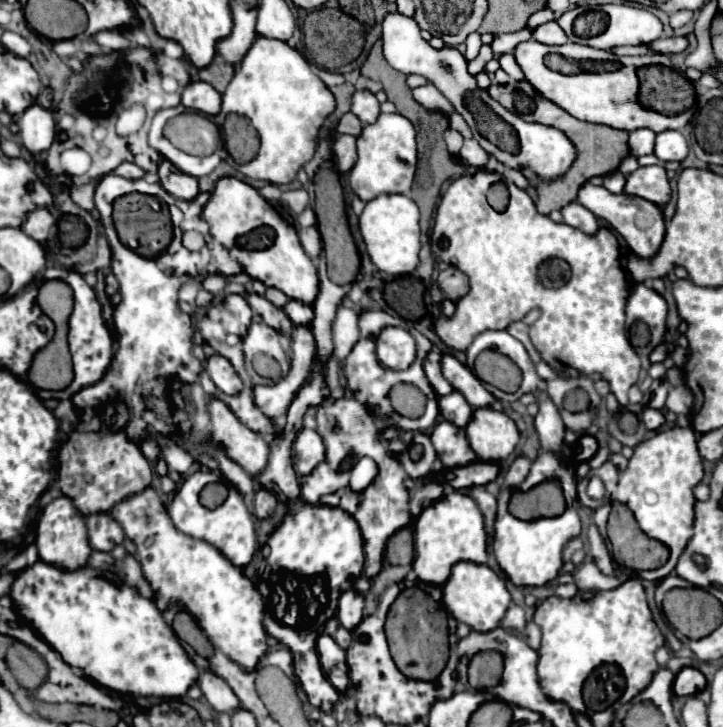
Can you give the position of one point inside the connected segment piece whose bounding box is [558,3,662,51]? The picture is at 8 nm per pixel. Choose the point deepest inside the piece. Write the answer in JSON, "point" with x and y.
{"point":[628,25]}

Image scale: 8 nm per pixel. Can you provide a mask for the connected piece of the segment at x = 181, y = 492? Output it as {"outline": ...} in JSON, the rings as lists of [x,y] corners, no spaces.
{"outline":[[[196,471],[194,475],[190,475],[180,485],[172,503],[168,505],[168,515],[170,515],[176,529],[180,529],[182,533],[186,533],[194,539],[202,539],[202,541],[214,545],[232,565],[242,569],[250,563],[250,559],[256,551],[256,525],[254,525],[256,521],[254,521],[254,515],[244,505],[244,499],[236,491],[236,487],[229,488],[228,499],[216,509],[206,509],[198,501],[198,493],[204,489],[206,483],[213,482],[213,474],[214,471]]]}

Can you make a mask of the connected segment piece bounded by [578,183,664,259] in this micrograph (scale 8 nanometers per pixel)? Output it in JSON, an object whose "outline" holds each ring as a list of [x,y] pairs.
{"outline":[[[586,183],[580,187],[580,197],[578,197],[580,205],[584,205],[586,209],[590,209],[596,217],[606,219],[628,243],[630,251],[640,257],[640,259],[652,259],[664,239],[664,219],[662,219],[662,209],[658,209],[654,203],[640,199],[640,197],[632,197],[632,195],[614,195],[602,187],[596,187],[592,183]]]}

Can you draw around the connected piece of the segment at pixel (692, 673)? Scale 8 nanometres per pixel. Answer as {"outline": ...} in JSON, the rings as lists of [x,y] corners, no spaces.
{"outline":[[[686,667],[676,675],[672,689],[678,697],[692,697],[698,695],[704,687],[706,687],[706,677],[698,669]]]}

